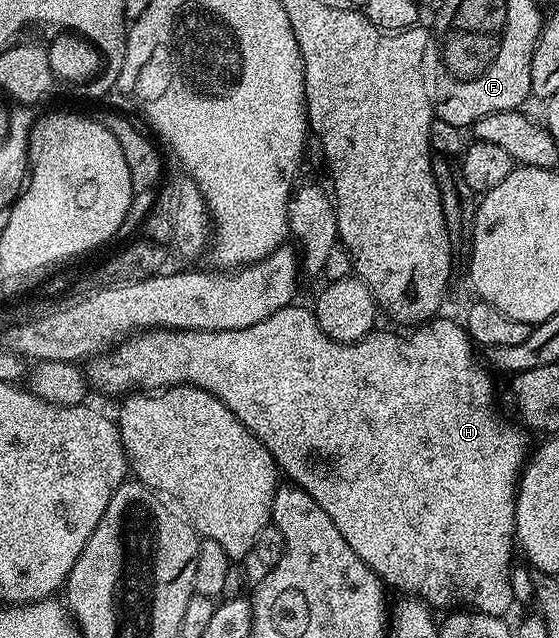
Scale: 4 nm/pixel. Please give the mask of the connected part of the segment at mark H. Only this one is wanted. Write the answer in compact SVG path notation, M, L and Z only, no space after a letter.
M289 306L278 310L274 314L270 314L270 318L266 318L262 322L254 322L254 326L246 326L242 330L218 330L217 332L174 332L171 330L149 330L139 334L133 334L127 340L121 340L115 349L107 354L101 354L95 358L89 359L86 364L86 379L93 389L96 388L100 392L105 392L108 396L123 397L125 394L135 393L137 390L163 390L166 388L177 388L180 384L189 384L195 388L206 390L210 394L214 394L214 398L221 400L231 412L236 415L238 422L242 422L246 426L246 430L250 430L250 434L254 434L254 438L258 438L258 442L262 442L262 446L266 446L266 450L271 454L276 462L276 467L281 473L284 472L289 476L291 483L295 487L300 488L306 494L310 494L310 498L314 498L314 502L318 502L318 506L322 506L322 510L326 510L326 514L330 516L334 522L334 526L338 526L338 534L342 534L342 538L346 538L346 542L350 546L350 550L354 550L354 554L358 554L358 558L362 558L362 562L366 562L366 566L370 571L379 576L381 581L389 589L397 588L400 594L407 594L409 597L424 601L429 608L439 610L471 610L480 612L482 615L492 615L503 617L506 613L514 608L514 601L511 596L510 578L514 567L512 560L512 548L514 552L514 537L516 535L516 485L520 482L520 473L524 470L524 465L530 455L530 447L528 448L528 440L523 436L525 433L521 431L515 423L507 424L502 417L496 413L496 388L492 385L492 380L488 377L489 369L487 367L479 368L476 360L472 357L474 345L465 329L460 328L452 320L440 320L441 318L433 318L427 324L421 324L409 336L395 336L395 331L379 332L373 330L367 336L363 336L361 340L356 340L352 344L340 344L336 340L331 340L323 330L318 326L316 321L316 313L311 307L296 308L297 306Z

